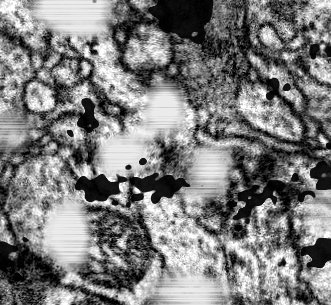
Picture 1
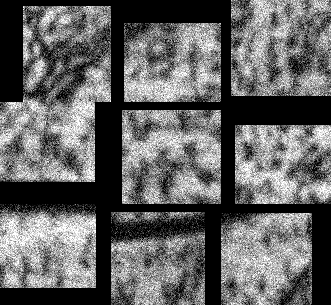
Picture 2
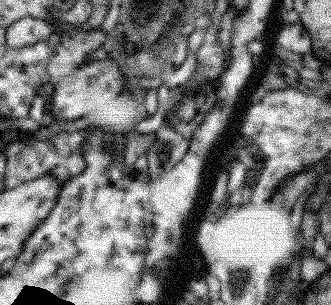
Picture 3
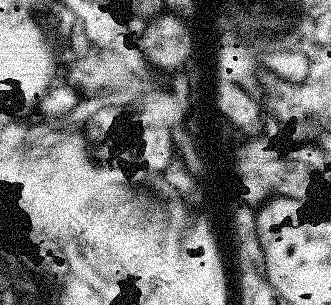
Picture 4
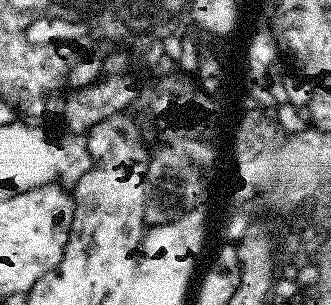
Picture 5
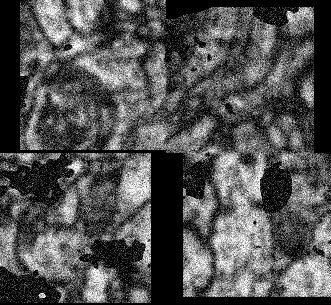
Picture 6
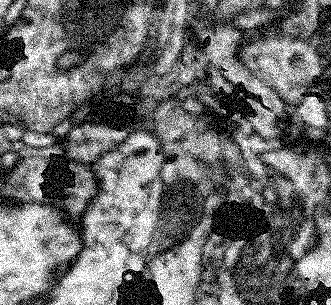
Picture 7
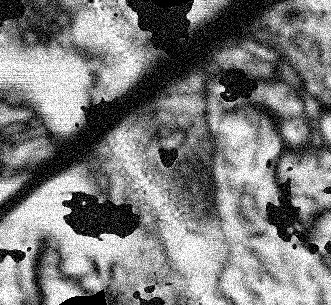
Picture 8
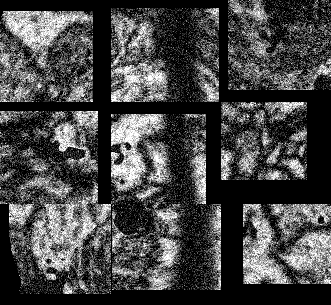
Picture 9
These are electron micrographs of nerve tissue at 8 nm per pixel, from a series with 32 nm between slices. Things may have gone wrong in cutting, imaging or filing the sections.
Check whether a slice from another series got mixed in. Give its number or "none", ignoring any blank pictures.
2

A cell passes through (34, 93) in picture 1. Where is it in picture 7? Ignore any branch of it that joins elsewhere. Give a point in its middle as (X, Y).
(313, 112)

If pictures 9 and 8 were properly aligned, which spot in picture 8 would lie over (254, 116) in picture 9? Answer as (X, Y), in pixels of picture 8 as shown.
(288, 74)

